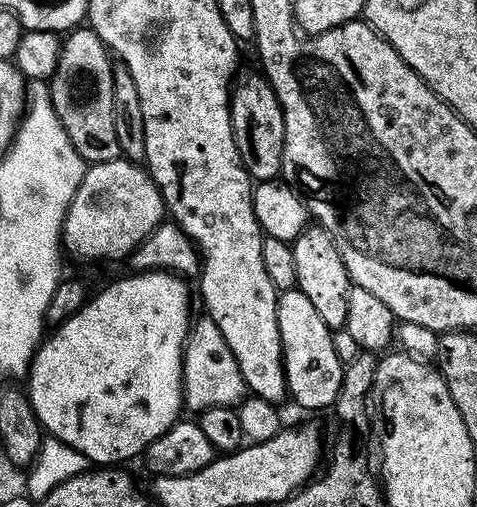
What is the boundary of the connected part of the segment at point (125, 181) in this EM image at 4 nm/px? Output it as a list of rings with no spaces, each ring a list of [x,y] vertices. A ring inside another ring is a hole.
[[[126,158],[91,164],[63,219],[61,244],[83,260],[126,261],[133,249],[164,220],[163,195],[150,171]]]

